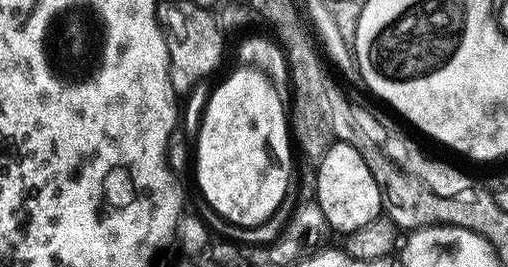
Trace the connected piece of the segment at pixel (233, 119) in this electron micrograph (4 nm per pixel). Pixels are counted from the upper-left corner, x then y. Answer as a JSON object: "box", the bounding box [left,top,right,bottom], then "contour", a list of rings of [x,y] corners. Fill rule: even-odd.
{"box":[193,66,293,228],"contour":[[[242,66],[236,67],[236,69],[237,69],[236,72],[233,73],[232,76],[225,77],[224,80],[221,81],[220,84],[216,86],[215,93],[213,93],[212,96],[209,97],[207,100],[207,109],[205,109],[203,112],[203,125],[201,125],[199,128],[199,149],[197,149],[196,147],[193,152],[193,168],[195,166],[195,180],[197,183],[199,183],[200,194],[203,195],[205,199],[207,199],[208,206],[211,207],[212,210],[215,211],[217,215],[224,216],[224,218],[227,219],[228,222],[231,224],[240,224],[240,226],[243,228],[255,228],[258,226],[258,224],[265,223],[266,220],[269,219],[270,216],[273,215],[274,212],[278,210],[279,203],[281,203],[282,200],[285,199],[287,196],[287,187],[289,187],[290,184],[292,187],[293,178],[291,182],[291,146],[293,148],[293,140],[292,137],[289,135],[288,113],[286,111],[285,113],[283,113],[283,103],[285,103],[284,97],[279,96],[277,94],[277,90],[273,90],[273,86],[271,85],[271,83],[268,82],[265,76],[260,72],[255,71],[252,68],[245,68]]]}

